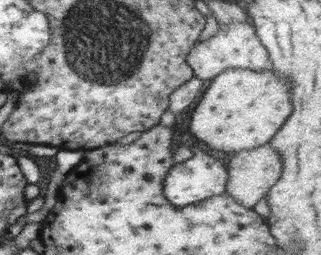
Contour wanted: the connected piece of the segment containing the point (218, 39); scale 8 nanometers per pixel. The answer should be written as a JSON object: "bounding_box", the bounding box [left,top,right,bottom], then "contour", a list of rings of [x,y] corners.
{"bounding_box":[186,22,268,80],"contour":[[[233,22],[227,25],[218,24],[218,31],[205,41],[196,43],[186,57],[192,67],[193,76],[202,80],[212,80],[216,74],[231,68],[250,68],[250,70],[266,70],[268,51],[255,33],[251,22]]]}

